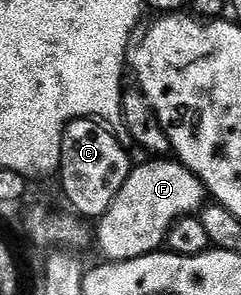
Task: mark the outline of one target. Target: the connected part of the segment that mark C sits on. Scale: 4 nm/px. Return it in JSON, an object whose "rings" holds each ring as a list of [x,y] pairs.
{"rings":[[[76,119],[67,125],[61,146],[59,180],[78,216],[100,221],[111,208],[116,194],[123,189],[131,170],[129,155],[122,140],[96,119]]]}

